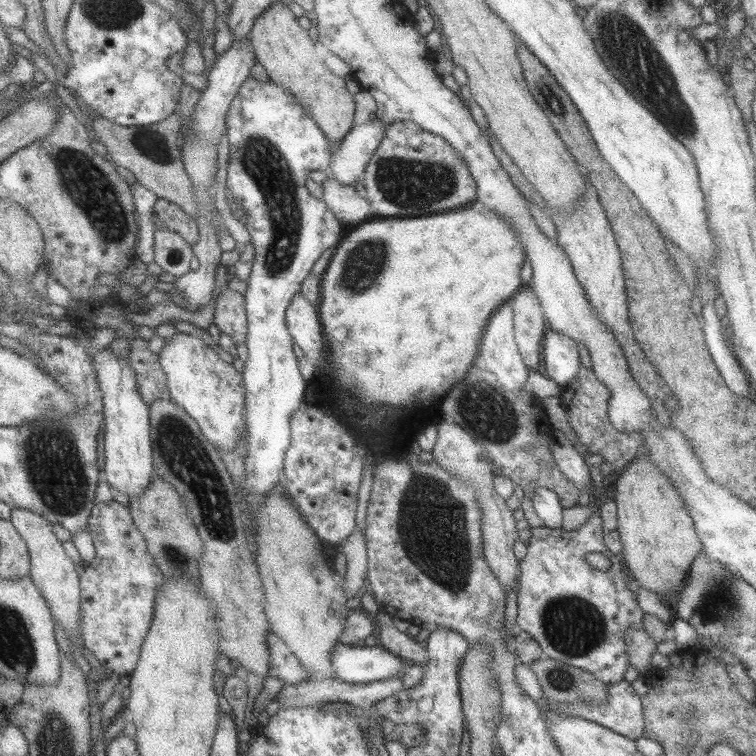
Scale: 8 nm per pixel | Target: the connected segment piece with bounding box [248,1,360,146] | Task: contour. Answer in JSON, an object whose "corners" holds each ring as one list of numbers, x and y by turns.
{"corners":[[282,1,273,2,255,18,249,33,255,57,267,70,270,79,289,90,331,140,334,146,358,122,354,97,346,89,346,78,335,75,321,57,317,44,299,23,298,17]]}

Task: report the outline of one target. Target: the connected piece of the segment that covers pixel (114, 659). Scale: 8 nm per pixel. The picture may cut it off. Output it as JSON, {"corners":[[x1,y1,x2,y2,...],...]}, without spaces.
{"corners":[[114,499,95,503,88,519,87,530,92,535,96,556,79,576,81,588,79,627,82,639,86,649,94,653,104,668,126,679,140,662,141,647,153,619,157,588,164,582,165,576,152,558,147,542,135,525,127,506]]}

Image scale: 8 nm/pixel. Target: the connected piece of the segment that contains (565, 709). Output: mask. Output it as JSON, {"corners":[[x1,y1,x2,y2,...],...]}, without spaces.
{"corners":[[626,681,608,685,608,694,608,701,602,705,580,703,554,706,560,714,580,716,584,720,596,722,634,741,642,737,646,726,642,696]]}

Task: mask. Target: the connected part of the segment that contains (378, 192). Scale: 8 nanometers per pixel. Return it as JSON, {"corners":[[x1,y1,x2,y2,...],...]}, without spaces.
{"corners":[[409,120,389,123,386,134,366,166,362,180,366,186,364,197,370,202,376,216,378,214,380,216,424,216,424,214,477,204,477,185,466,165,466,160,462,159,444,138,424,130]]}

